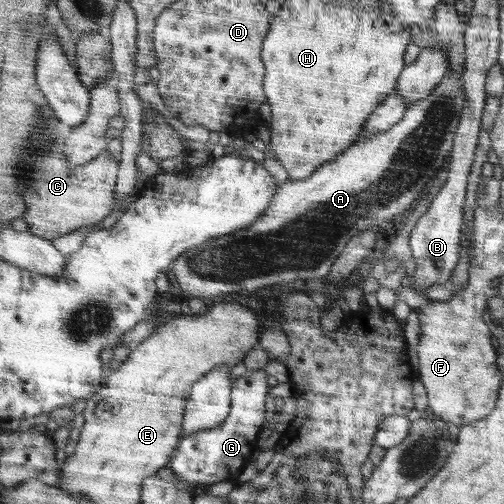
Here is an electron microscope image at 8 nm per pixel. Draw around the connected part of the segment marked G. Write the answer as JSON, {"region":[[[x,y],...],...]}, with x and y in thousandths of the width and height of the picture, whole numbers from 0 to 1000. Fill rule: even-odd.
{"region":[[[524,730],[508,732],[494,746],[466,756],[462,808],[458,823],[429,849],[407,853],[359,871],[359,883],[337,917],[337,929],[351,940],[353,952],[389,964],[391,960],[433,960],[468,950],[500,915],[500,897],[508,895],[508,869],[516,845],[524,841],[524,790],[532,758]]]}

